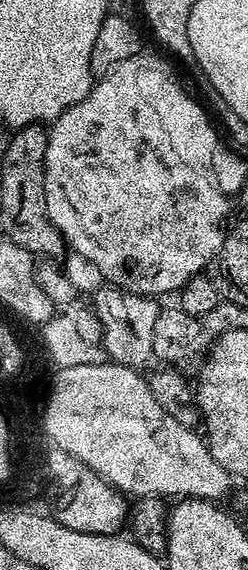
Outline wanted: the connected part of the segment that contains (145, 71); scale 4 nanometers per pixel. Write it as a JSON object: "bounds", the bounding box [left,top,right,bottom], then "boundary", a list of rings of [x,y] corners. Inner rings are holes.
{"bounds":[45,55,231,297],"boundary":[[[138,55],[119,63],[109,72],[96,78],[93,89],[75,107],[63,111],[48,126],[47,155],[45,156],[45,210],[51,223],[61,232],[66,246],[74,254],[90,259],[99,266],[106,280],[120,288],[145,296],[160,297],[163,293],[178,292],[195,274],[202,272],[221,250],[231,217],[231,201],[228,196],[217,197],[209,185],[189,185],[189,173],[177,165],[177,157],[169,150],[164,133],[161,133],[161,109],[173,109],[173,105],[185,105],[186,90],[181,90],[173,69],[161,57]]]}

